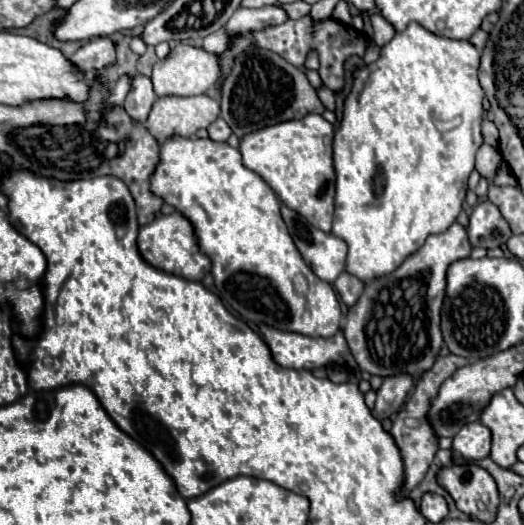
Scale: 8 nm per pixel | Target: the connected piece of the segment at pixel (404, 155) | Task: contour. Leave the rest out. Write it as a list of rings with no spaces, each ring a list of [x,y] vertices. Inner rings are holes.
[[[410,23],[406,31],[388,41],[380,59],[354,69],[352,89],[344,99],[342,119],[334,131],[336,213],[332,233],[348,243],[346,271],[362,281],[392,273],[410,253],[418,251],[434,233],[444,233],[460,215],[468,177],[482,137],[484,91],[478,81],[480,51],[468,41],[454,41]],[[458,117],[458,127],[442,127],[442,121]]]

